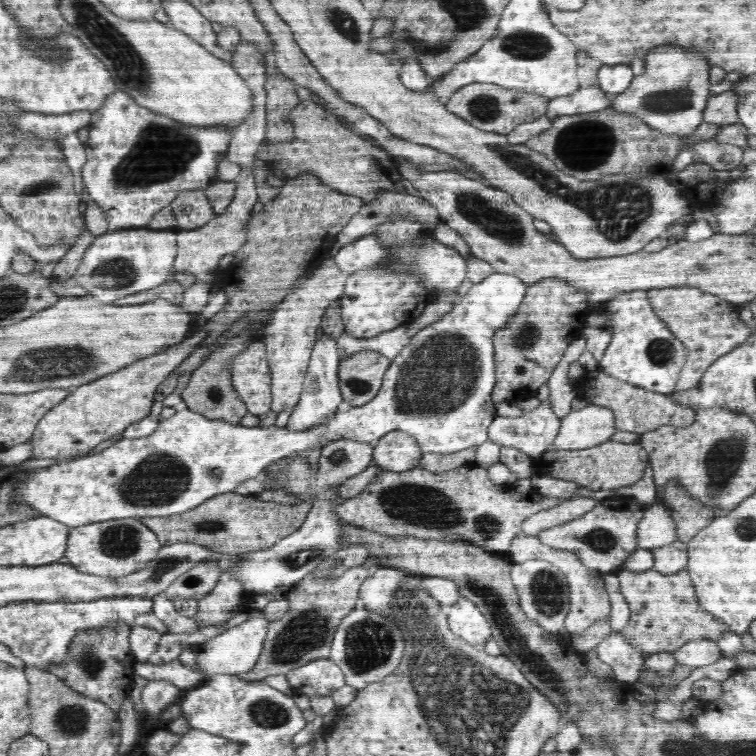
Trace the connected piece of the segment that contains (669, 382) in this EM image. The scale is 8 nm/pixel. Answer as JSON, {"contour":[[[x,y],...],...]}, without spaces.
{"contour":[[[648,292],[625,293],[608,303],[599,304],[595,309],[606,315],[607,326],[613,333],[612,341],[600,360],[600,371],[651,392],[674,394],[687,352],[683,342],[678,341],[668,326],[656,316]]]}

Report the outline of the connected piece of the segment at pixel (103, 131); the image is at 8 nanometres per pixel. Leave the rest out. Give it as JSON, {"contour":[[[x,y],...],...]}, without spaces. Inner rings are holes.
{"contour":[[[126,91],[109,94],[104,104],[91,113],[89,139],[85,142],[86,164],[82,168],[84,193],[102,207],[110,218],[107,232],[142,228],[152,216],[168,206],[178,194],[206,189],[215,183],[218,164],[226,159],[232,131],[226,125],[198,127],[180,124],[174,119],[154,113],[138,103]]]}

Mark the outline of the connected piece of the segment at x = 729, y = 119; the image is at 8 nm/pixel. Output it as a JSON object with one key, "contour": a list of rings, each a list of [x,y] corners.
{"contour":[[[726,90],[708,97],[707,107],[702,113],[703,122],[718,125],[732,125],[739,122],[737,111],[738,95],[733,90]]]}

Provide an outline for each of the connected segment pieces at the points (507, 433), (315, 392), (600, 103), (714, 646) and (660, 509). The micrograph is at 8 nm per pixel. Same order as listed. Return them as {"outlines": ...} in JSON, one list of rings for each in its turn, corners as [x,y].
{"outlines":[[[[547,384],[539,388],[536,398],[541,403],[538,408],[530,412],[525,411],[523,415],[519,417],[496,415],[496,418],[494,418],[488,428],[488,439],[499,444],[501,447],[508,446],[518,448],[518,450],[530,458],[537,457],[546,451],[550,447],[550,444],[554,442],[554,438],[558,436],[561,418],[556,415],[552,410],[552,405],[548,403],[550,392]]],[[[323,334],[321,338],[318,338],[311,352],[299,402],[292,410],[286,424],[288,431],[302,432],[310,430],[310,428],[317,426],[324,415],[338,412],[338,407],[344,400],[339,389],[339,360],[337,340]]],[[[598,86],[579,87],[571,95],[549,99],[546,115],[552,119],[562,115],[584,114],[606,110],[612,104],[612,96]]],[[[698,639],[683,644],[673,652],[678,664],[690,666],[693,669],[715,663],[722,653],[718,643],[710,639]]],[[[660,503],[649,505],[638,523],[636,537],[639,548],[651,549],[666,546],[676,539],[675,522]]]]}

